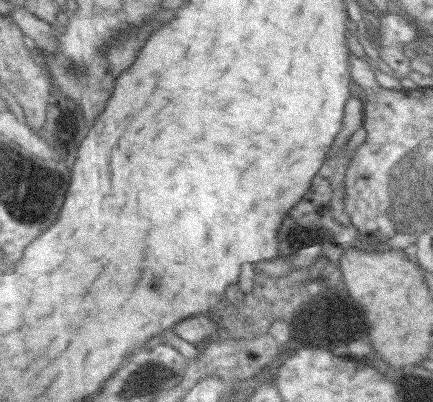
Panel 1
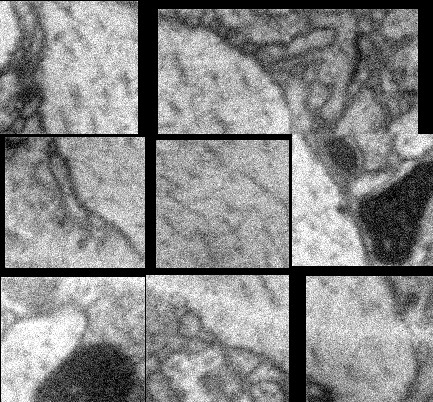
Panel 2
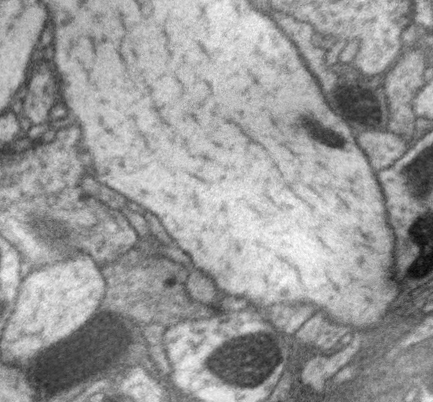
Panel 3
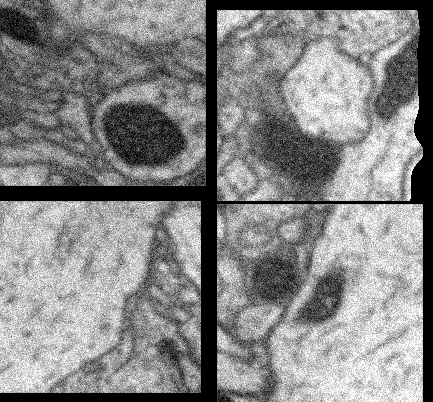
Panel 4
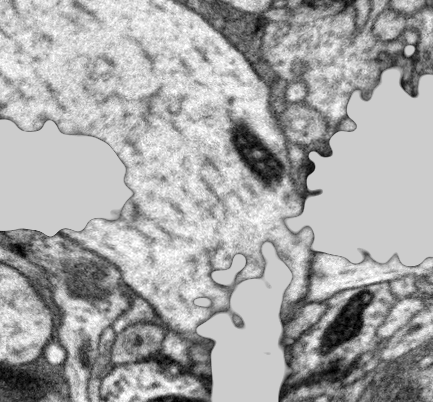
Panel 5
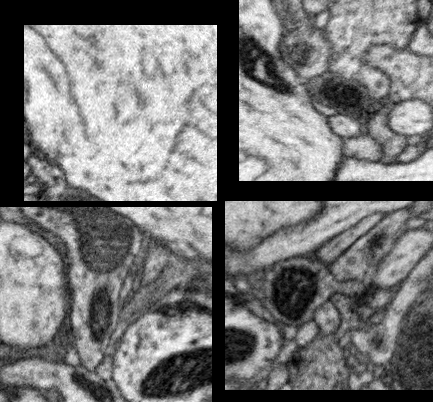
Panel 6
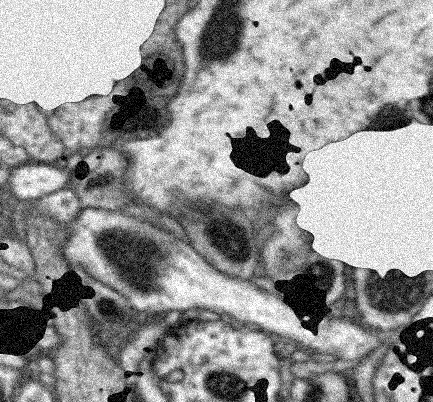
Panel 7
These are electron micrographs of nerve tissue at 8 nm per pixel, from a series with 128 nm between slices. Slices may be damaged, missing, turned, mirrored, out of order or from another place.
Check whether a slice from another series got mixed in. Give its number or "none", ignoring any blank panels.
none

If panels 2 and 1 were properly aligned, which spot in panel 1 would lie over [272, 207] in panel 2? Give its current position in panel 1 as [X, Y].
[147, 143]

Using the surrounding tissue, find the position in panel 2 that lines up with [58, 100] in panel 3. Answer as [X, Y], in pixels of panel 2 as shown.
[20, 109]

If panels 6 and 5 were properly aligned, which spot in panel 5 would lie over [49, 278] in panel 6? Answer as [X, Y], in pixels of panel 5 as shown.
[20, 298]

